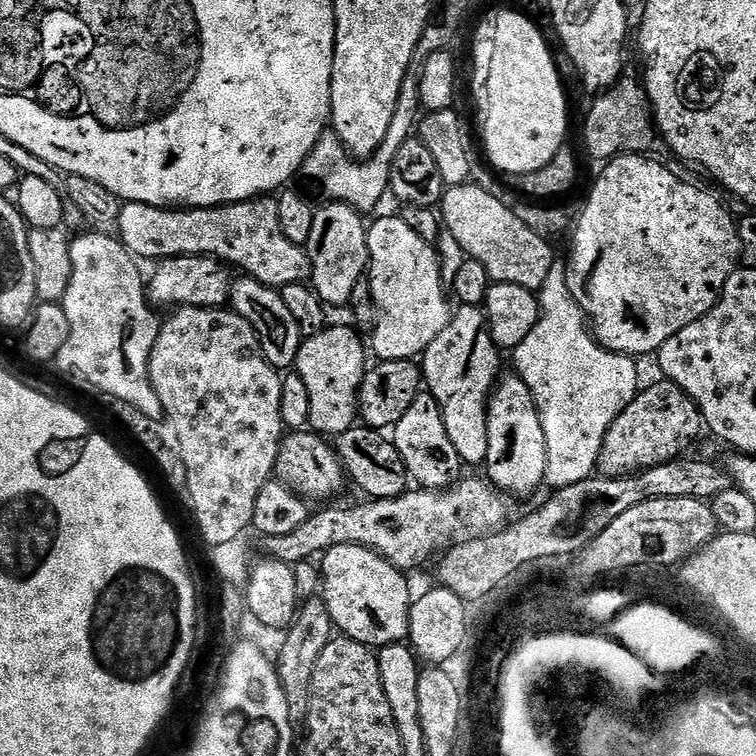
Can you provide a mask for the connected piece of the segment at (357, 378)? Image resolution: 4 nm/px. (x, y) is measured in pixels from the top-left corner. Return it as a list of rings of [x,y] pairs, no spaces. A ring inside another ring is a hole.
[[[332,326],[325,327],[323,332],[319,332],[317,336],[309,336],[307,339],[301,343],[298,354],[296,355],[296,362],[294,365],[295,372],[302,378],[302,382],[306,382],[306,391],[310,394],[310,428],[311,431],[325,437],[325,438],[335,438],[341,436],[346,430],[350,430],[357,423],[359,406],[359,390],[360,384],[363,382],[366,371],[366,363],[364,364],[364,348],[366,352],[366,344],[362,341],[361,333],[357,331],[355,327],[349,326],[349,328],[332,328]]]

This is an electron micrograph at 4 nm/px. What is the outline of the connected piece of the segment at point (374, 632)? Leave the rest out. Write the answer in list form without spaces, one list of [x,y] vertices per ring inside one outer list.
[[[363,544],[334,546],[323,553],[323,560],[322,604],[328,610],[329,621],[337,624],[347,639],[367,644],[373,650],[408,640],[414,592],[408,589],[409,577],[405,573]]]

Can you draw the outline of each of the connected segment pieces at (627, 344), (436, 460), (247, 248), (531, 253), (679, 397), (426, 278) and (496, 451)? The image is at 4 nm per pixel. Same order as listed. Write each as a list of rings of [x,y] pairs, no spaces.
[[[625,154],[603,165],[604,173],[597,178],[596,185],[593,186],[592,193],[589,194],[588,201],[580,212],[580,221],[578,219],[575,221],[576,233],[572,236],[572,253],[566,256],[570,294],[580,304],[587,317],[595,341],[609,352],[633,358],[659,353],[662,345],[670,338],[674,338],[678,330],[686,330],[690,322],[698,322],[698,318],[702,318],[723,296],[730,274],[736,271],[742,260],[738,221],[723,208],[721,197],[711,196],[706,189],[679,180],[666,165],[659,164],[656,160],[647,160],[646,157],[644,154]]]
[[[427,390],[421,391],[414,398],[410,410],[394,427],[394,443],[402,462],[406,466],[409,477],[416,480],[421,489],[439,490],[451,488],[461,475],[462,461],[458,450],[454,450],[454,442],[450,442],[450,434],[446,434],[446,422],[440,413],[440,403]]]
[[[257,198],[237,204],[221,204],[218,208],[193,208],[191,210],[165,210],[149,204],[125,203],[120,209],[118,239],[133,257],[141,261],[159,262],[171,256],[214,256],[233,269],[241,268],[245,277],[262,282],[267,288],[277,290],[291,284],[302,284],[309,279],[308,253],[286,234],[282,234],[282,222],[278,218],[278,199]]]
[[[467,183],[445,187],[438,215],[447,232],[454,234],[464,254],[486,266],[486,274],[493,282],[522,286],[539,293],[550,273],[554,253],[545,237],[534,233],[518,218],[515,208],[502,206],[493,195]]]
[[[670,380],[639,391],[616,418],[602,442],[598,468],[604,476],[630,476],[679,460],[702,432],[700,408]]]
[[[399,215],[371,221],[366,284],[372,287],[370,298],[380,311],[380,319],[370,334],[370,348],[376,351],[377,361],[415,361],[423,357],[430,342],[448,325],[450,307],[439,277],[439,260],[437,249],[418,238]]]
[[[501,375],[496,387],[492,389],[488,402],[486,438],[486,476],[495,488],[512,498],[528,496],[542,488],[547,466],[546,436],[530,388],[520,375]]]

